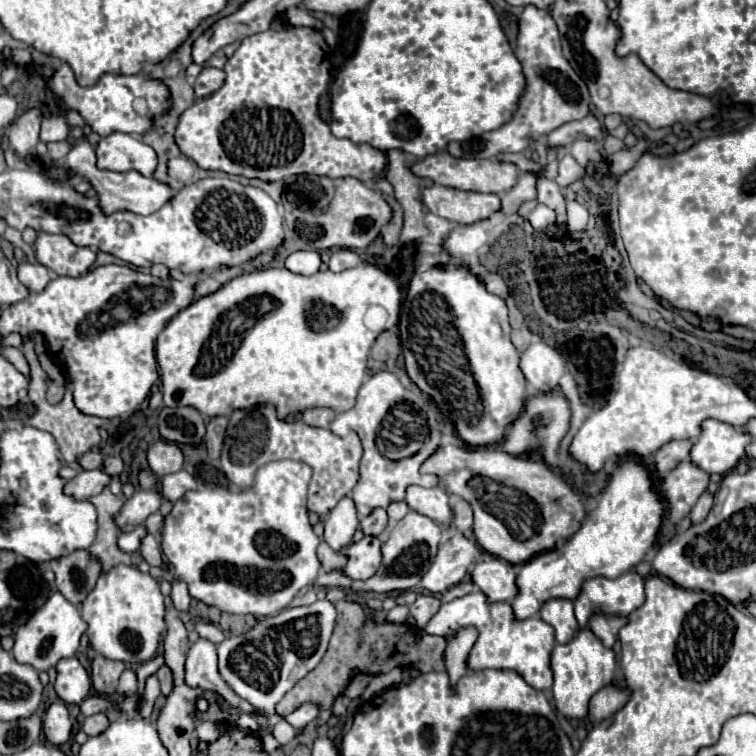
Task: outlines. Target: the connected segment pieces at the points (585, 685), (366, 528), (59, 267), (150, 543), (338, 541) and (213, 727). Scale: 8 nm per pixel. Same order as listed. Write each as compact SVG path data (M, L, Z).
M581 629L571 643L555 645L553 657L551 657L551 667L553 667L553 675L555 675L551 695L553 695L553 705L555 705L557 713L567 719L585 719L587 711L589 711L589 699L601 687L611 685L617 663L615 663L613 649L603 647L603 643L599 643L599 639L589 629Z
M377 507L373 509L363 521L361 521L361 529L365 535L381 535L389 525L389 517L385 513L385 509Z
M39 233L35 241L37 261L53 269L57 275L79 277L95 263L95 251L71 243L65 235Z
M147 533L143 539L141 539L141 555L143 555L143 559L151 565L151 567L161 567L163 565L163 555L161 555L161 549L159 549L159 543L157 543L157 539L151 535L151 533Z
M343 497L329 511L329 517L325 517L325 535L323 537L329 543L329 547L333 547L337 551L337 549L345 547L347 543L351 543L357 525L359 525L359 521L357 521L355 503L349 497Z
M203 721L203 723L197 723L195 727L197 735L199 735L199 741L203 743L209 743L209 741L215 741L221 733L221 725L219 723L213 723L213 721Z

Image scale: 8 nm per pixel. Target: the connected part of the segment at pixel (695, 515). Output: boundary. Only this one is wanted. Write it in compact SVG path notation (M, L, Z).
M703 493L703 495L699 497L699 501L697 501L697 505L691 509L691 515L689 515L691 523L693 523L693 525L701 523L701 521L707 517L707 513L709 513L711 505L713 505L713 495L709 495L709 493Z

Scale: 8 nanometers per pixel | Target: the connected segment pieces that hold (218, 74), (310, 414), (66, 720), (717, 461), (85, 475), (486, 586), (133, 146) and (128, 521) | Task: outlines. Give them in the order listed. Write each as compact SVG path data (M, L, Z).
M203 67L203 71L197 75L195 85L193 85L195 95L197 95L199 99L211 95L211 93L215 93L215 91L223 85L223 81L225 81L225 73L223 73L221 69Z
M307 409L303 413L303 421L311 427L329 427L331 421L333 421L335 413L331 409Z
M57 701L49 705L43 719L43 733L53 745L61 745L72 736L73 722L66 704Z
M705 419L701 423L701 435L689 451L689 459L705 473L725 475L745 455L745 447L751 441L751 435L743 435L733 425Z
M95 469L95 471L79 471L69 483L65 483L63 491L67 495L71 495L73 499L89 499L97 493L101 493L103 487L107 487L109 483L109 477Z
M499 557L479 561L471 571L471 579L491 603L511 601L515 597L515 567Z
M119 131L103 137L95 147L95 153L97 167L105 171L139 171L143 177L153 177L157 167L157 155L147 143Z
M137 489L125 505L119 509L119 513L113 517L115 527L119 533L133 531L139 523L143 523L151 513L159 511L163 497L153 489Z

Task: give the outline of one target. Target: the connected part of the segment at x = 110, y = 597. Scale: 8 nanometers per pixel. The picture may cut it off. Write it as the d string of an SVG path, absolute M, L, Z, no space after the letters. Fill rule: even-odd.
M123 563L103 573L81 605L81 617L87 623L91 647L107 659L131 663L133 667L155 655L165 631L163 613L165 605L157 579L149 573L141 573L133 565Z

